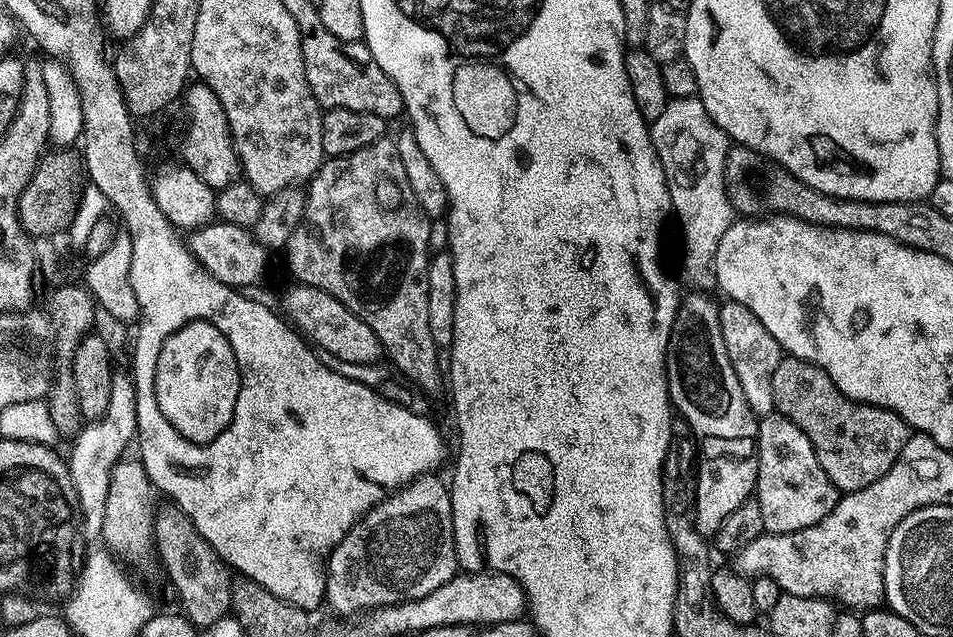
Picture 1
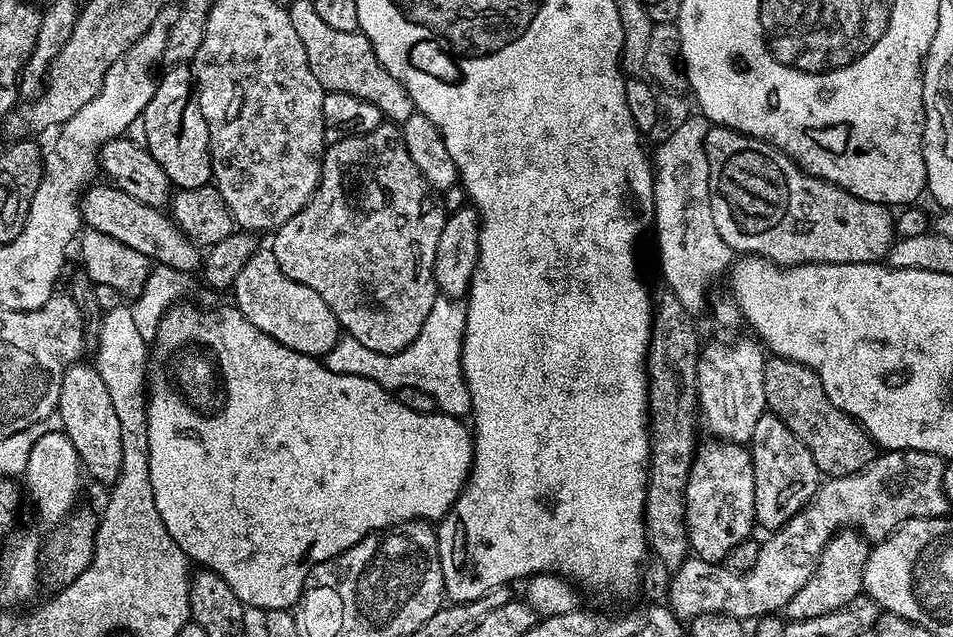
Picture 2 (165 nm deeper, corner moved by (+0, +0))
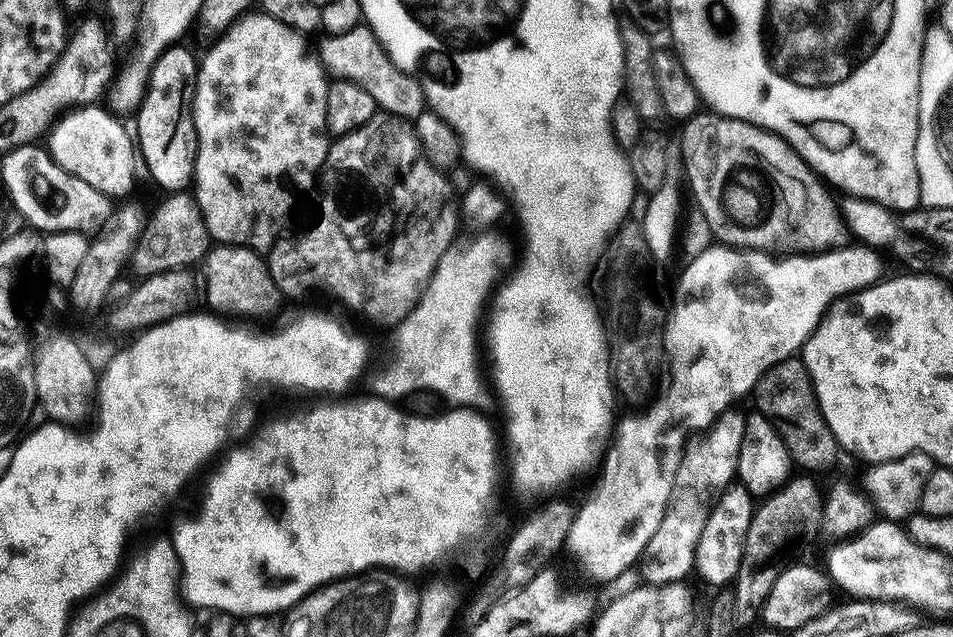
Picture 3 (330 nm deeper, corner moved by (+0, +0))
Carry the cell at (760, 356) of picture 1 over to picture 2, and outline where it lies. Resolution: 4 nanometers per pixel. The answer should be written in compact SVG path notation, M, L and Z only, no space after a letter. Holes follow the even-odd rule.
M755 339L752 340L710 345L698 368L699 379L704 382L709 379L708 384L701 383L698 388L698 404L703 419L704 416L708 419L717 437L743 445L751 441L754 426L758 426L758 418L764 416L768 407L764 373L766 352Z

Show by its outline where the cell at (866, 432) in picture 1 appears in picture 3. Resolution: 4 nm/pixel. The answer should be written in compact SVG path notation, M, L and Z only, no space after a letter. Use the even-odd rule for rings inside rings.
M803 359L784 360L781 364L773 366L770 371L765 372L763 378L756 383L755 396L755 411L761 412L774 425L776 433L782 438L789 456L792 457L793 465L800 467L801 464L804 467L801 469L812 470L808 468L828 468L835 462L838 445L826 418L822 414L812 379L808 373L808 367L804 365Z

